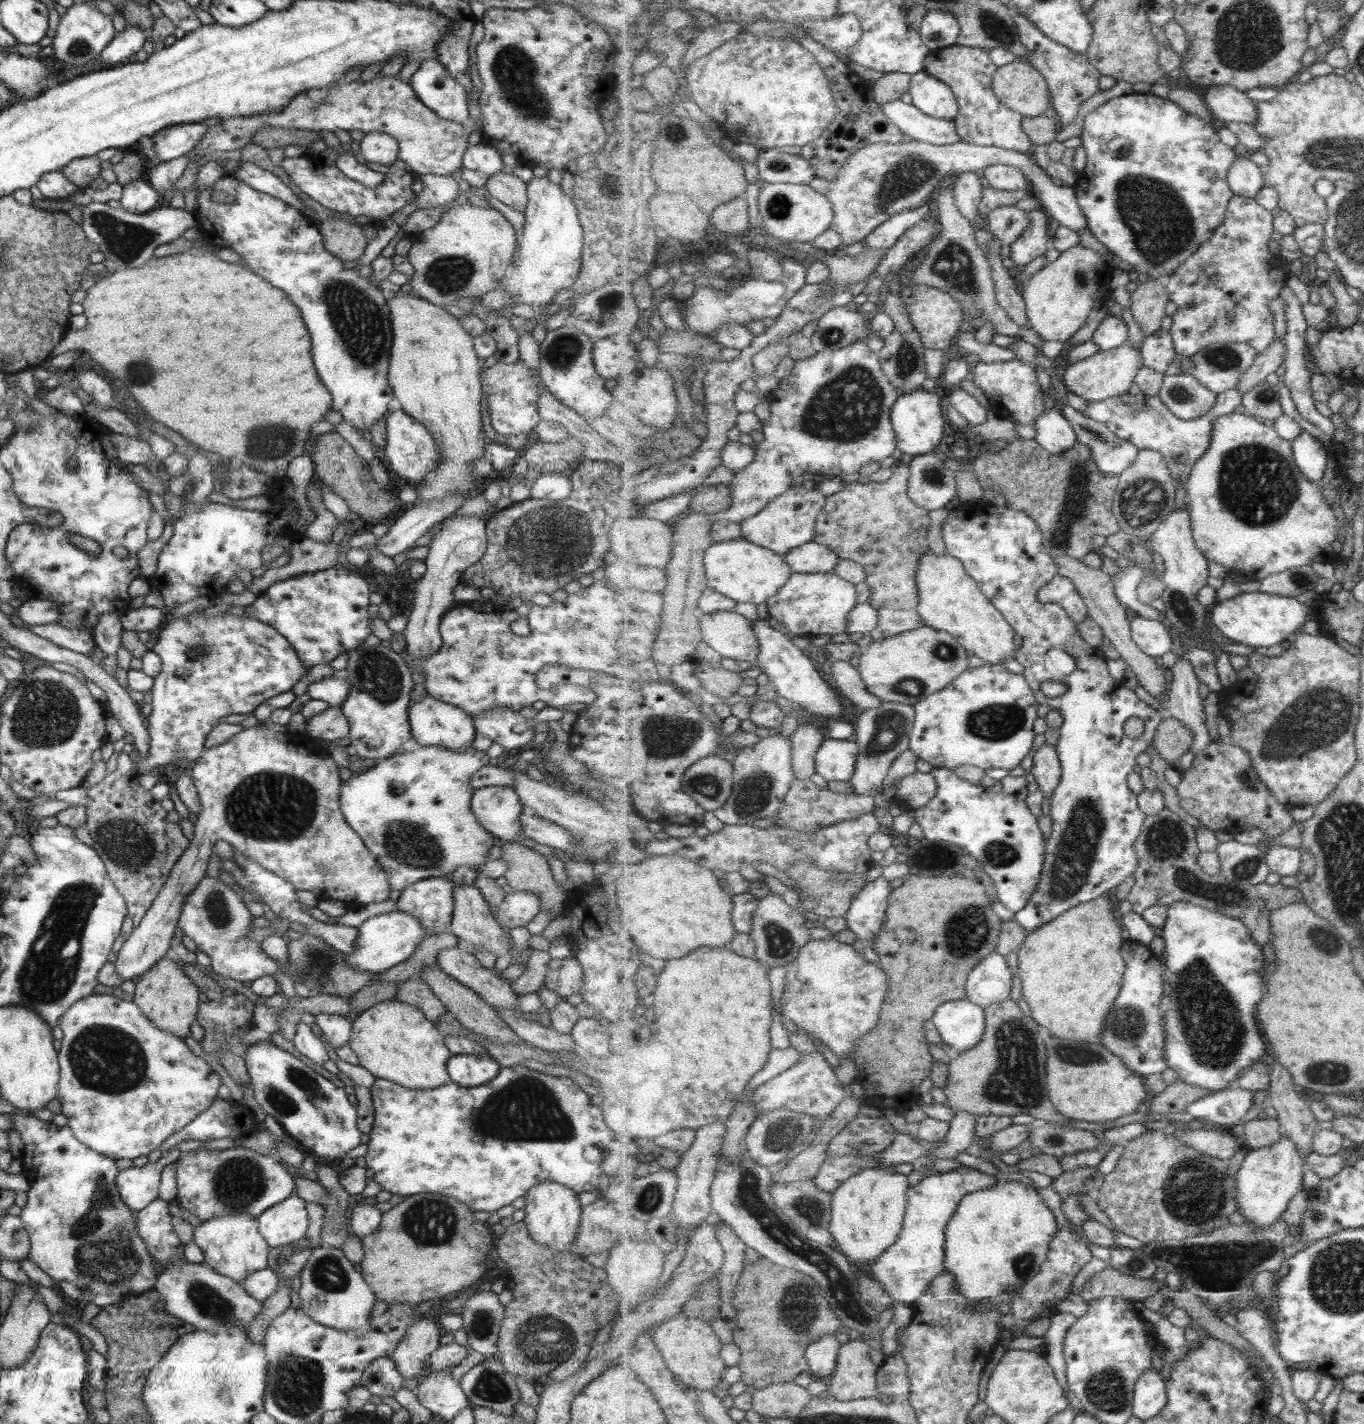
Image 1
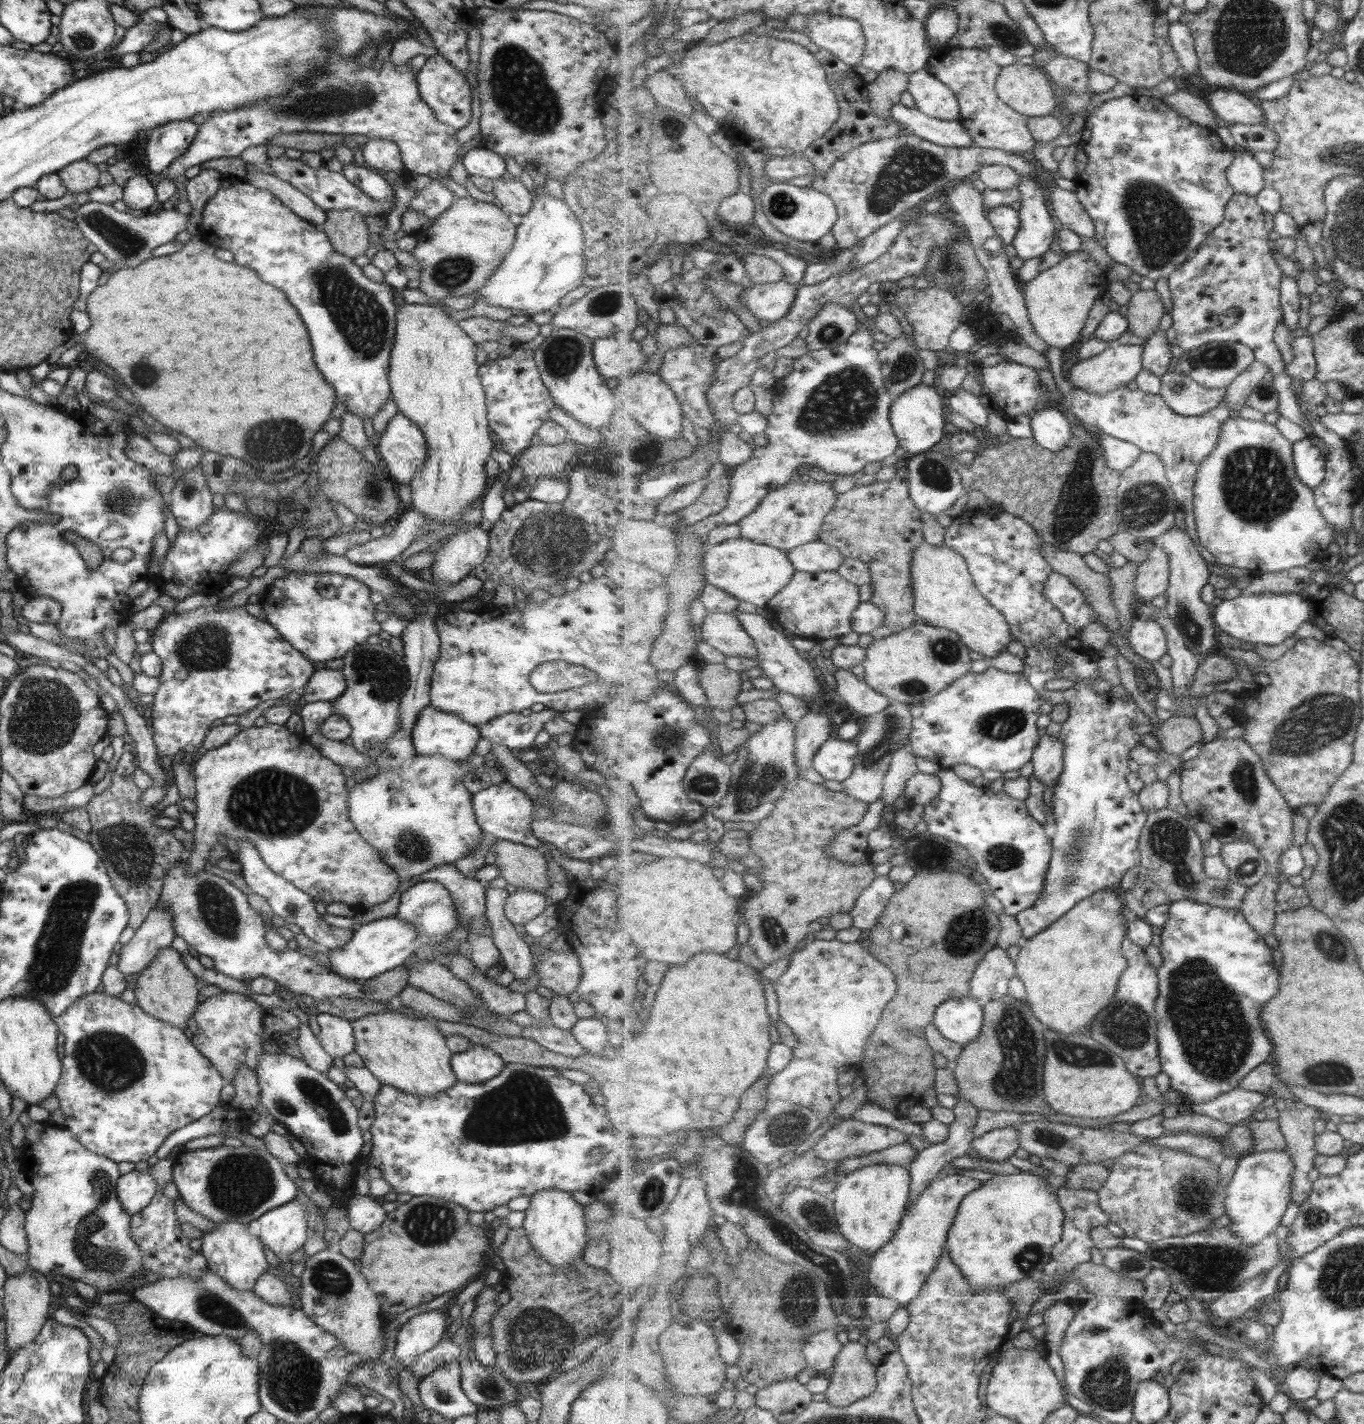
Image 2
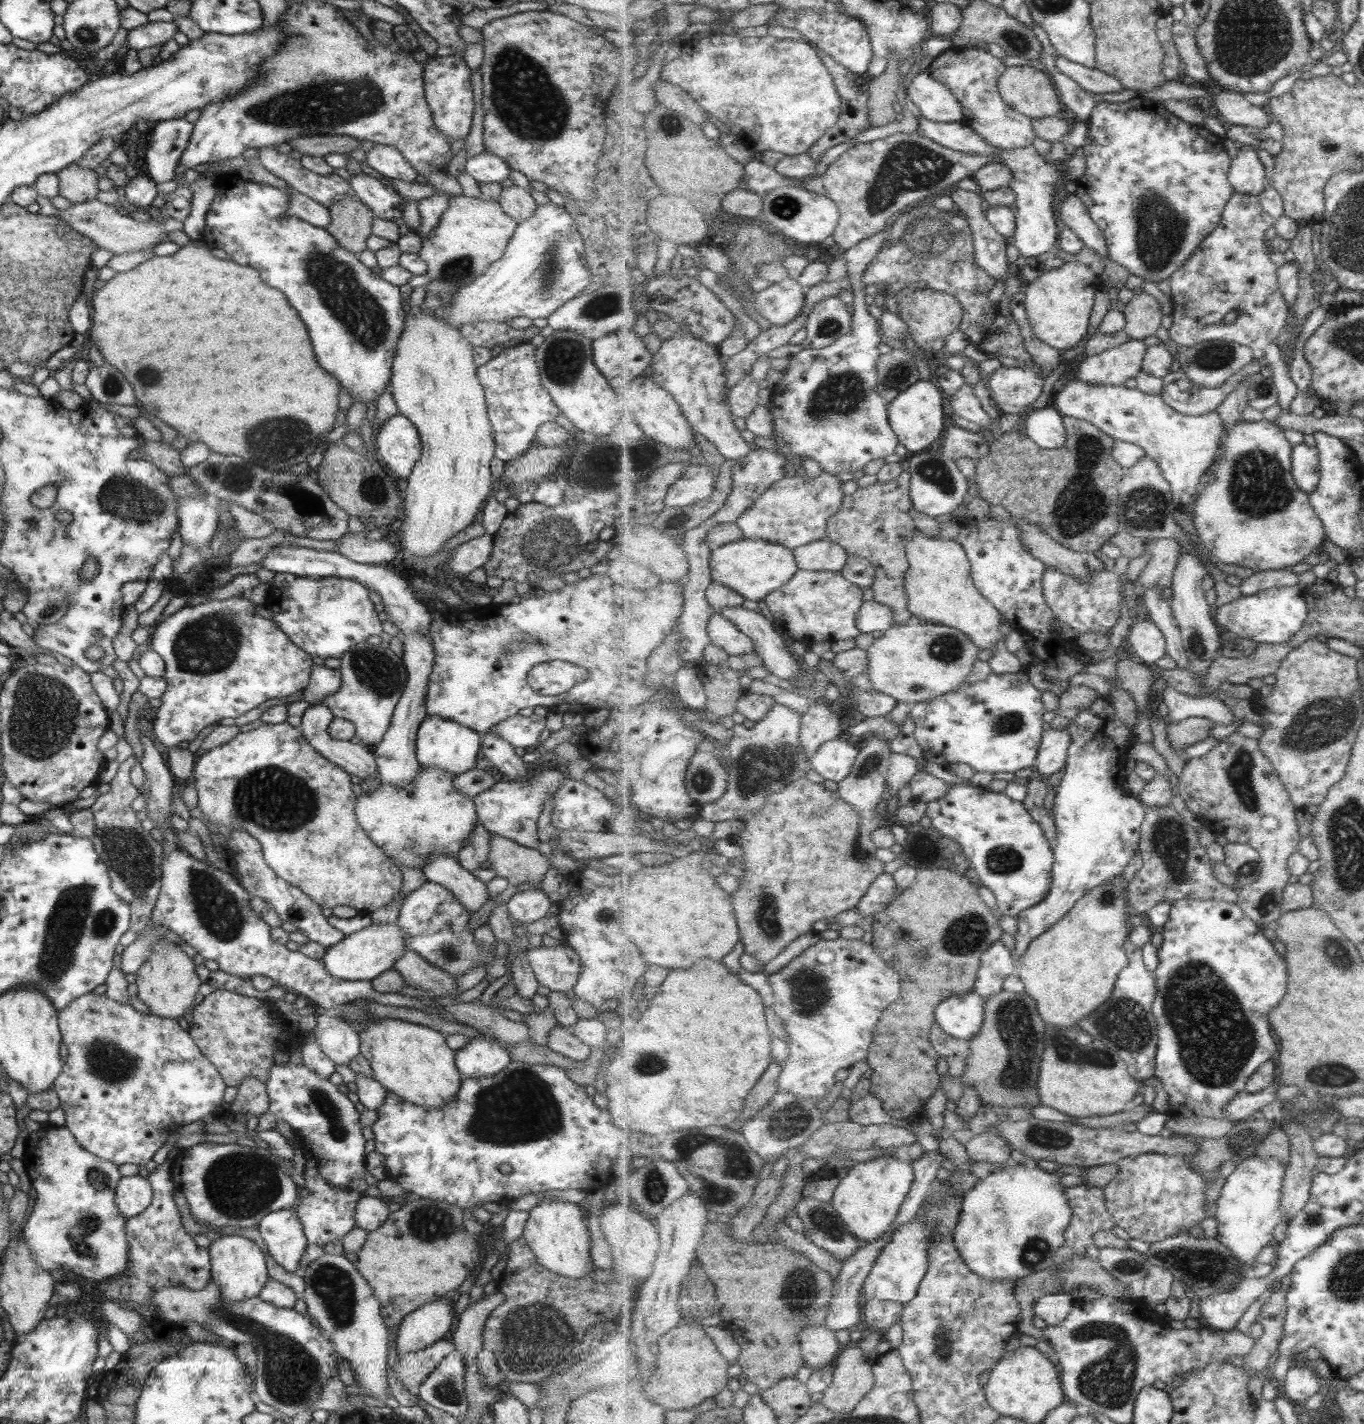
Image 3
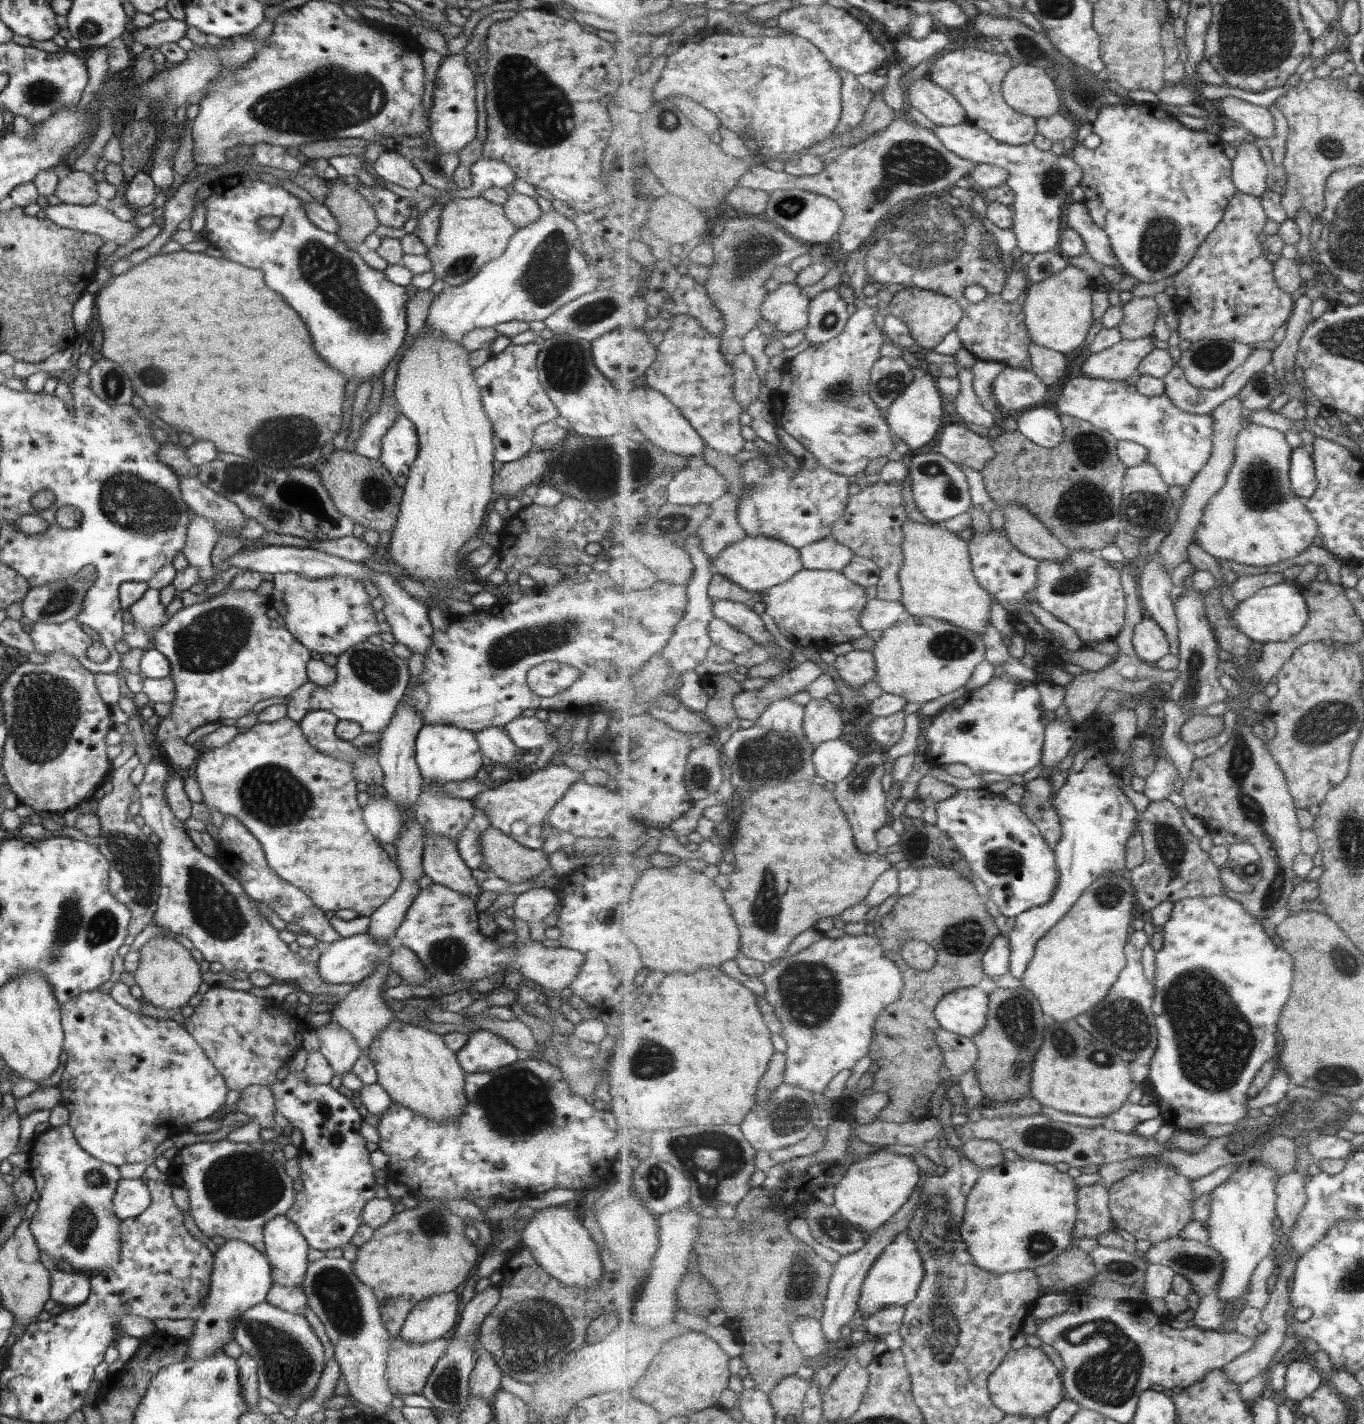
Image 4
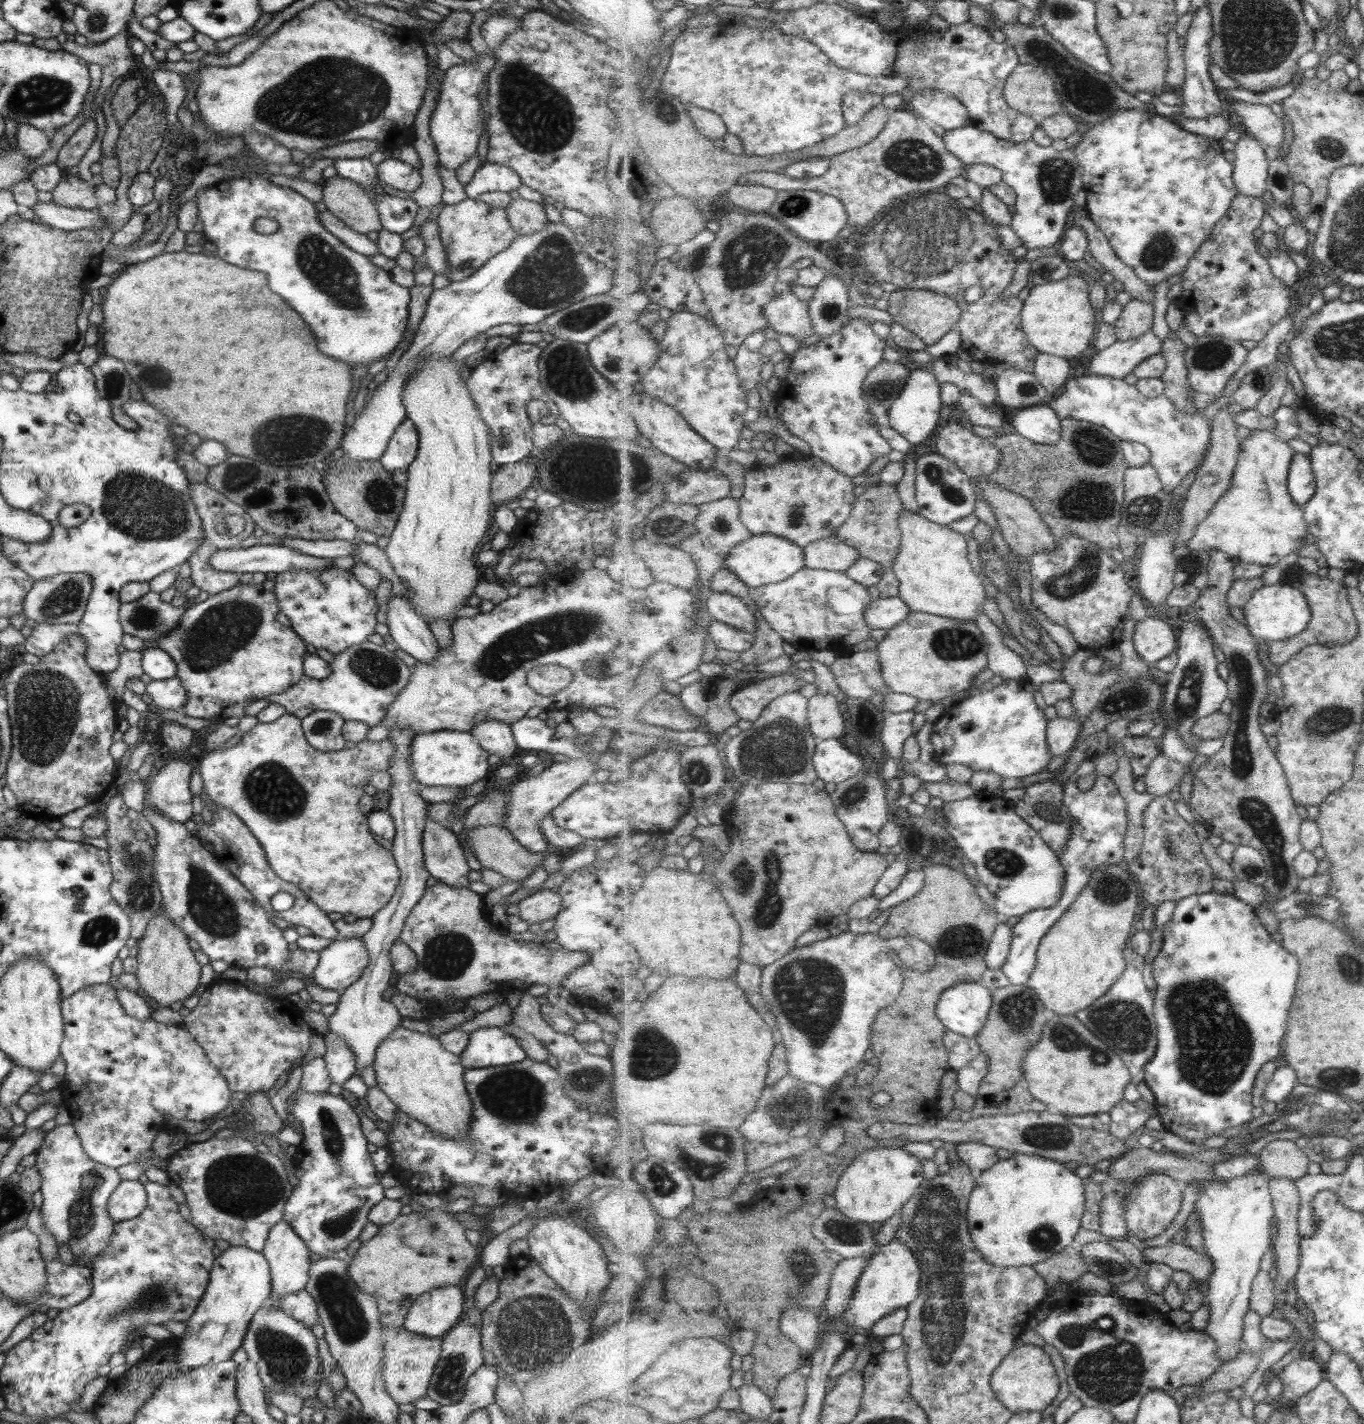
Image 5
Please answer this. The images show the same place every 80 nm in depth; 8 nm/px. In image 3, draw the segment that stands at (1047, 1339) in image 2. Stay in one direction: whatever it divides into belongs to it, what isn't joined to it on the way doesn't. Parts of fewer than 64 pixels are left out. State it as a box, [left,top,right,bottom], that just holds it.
[1036,1291,1075,1326]

